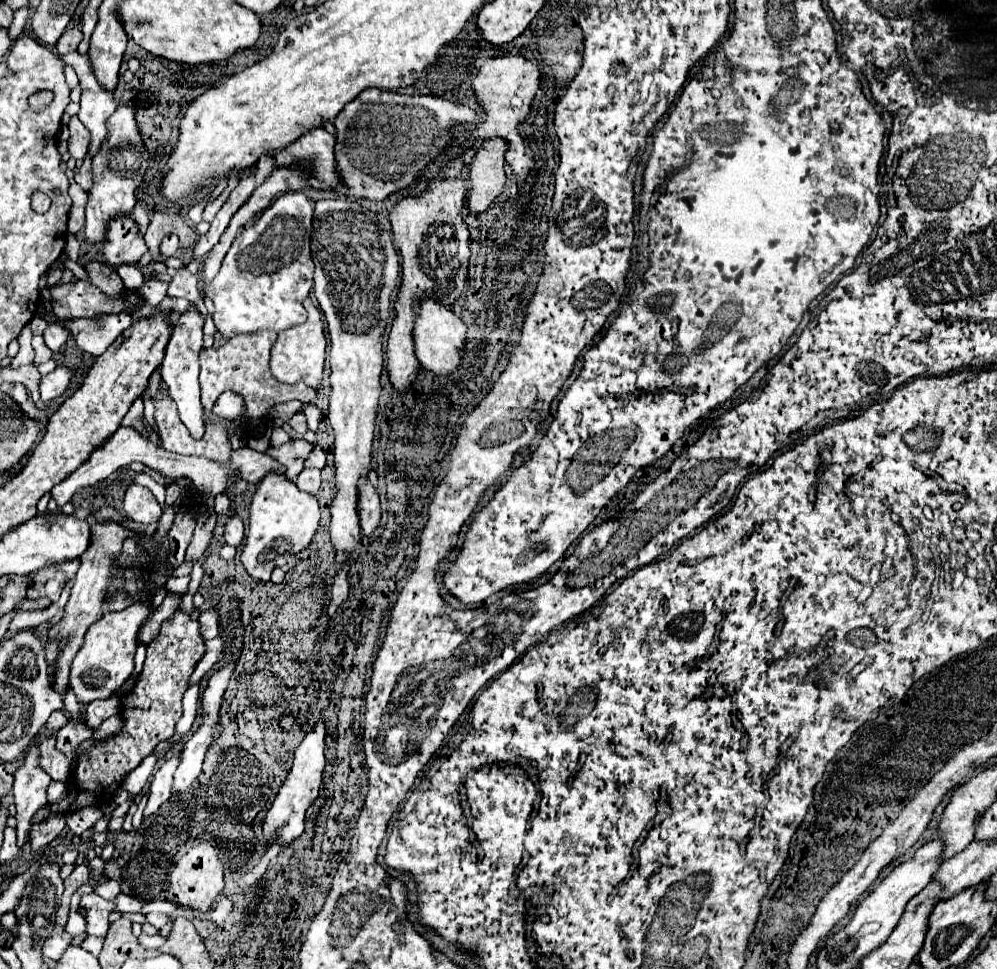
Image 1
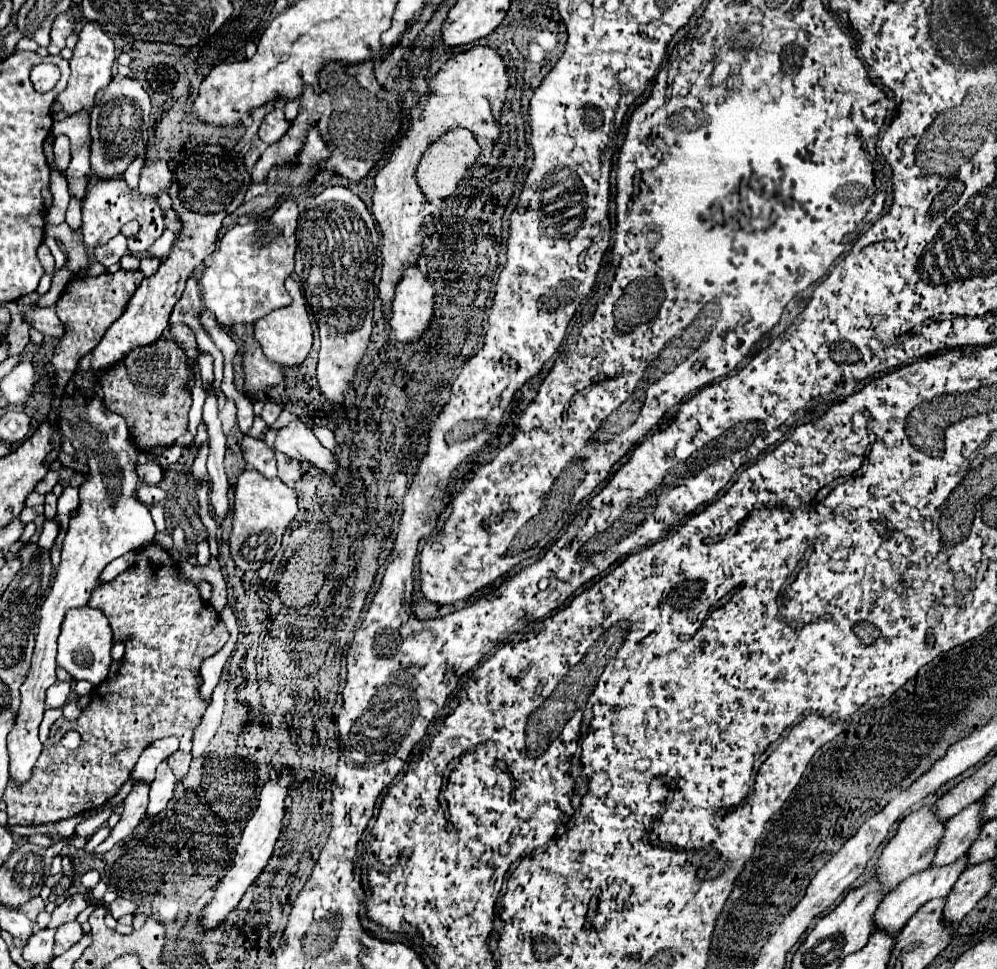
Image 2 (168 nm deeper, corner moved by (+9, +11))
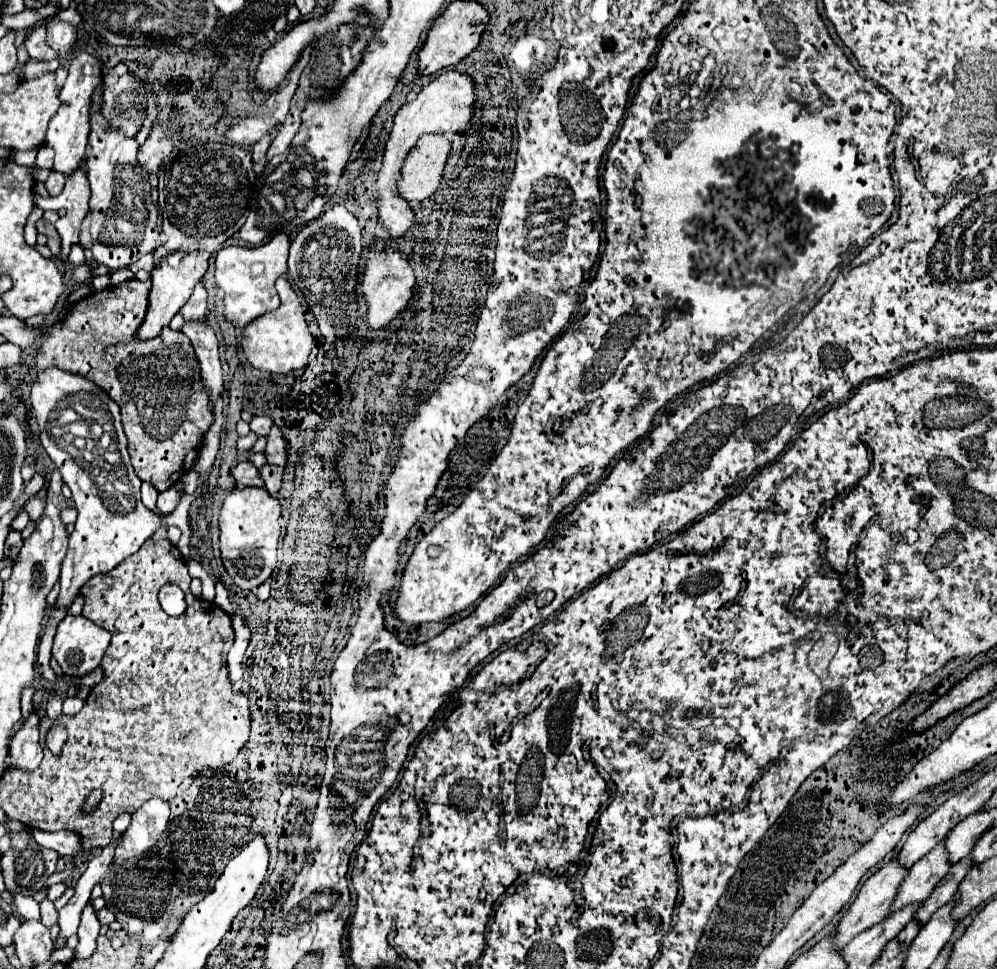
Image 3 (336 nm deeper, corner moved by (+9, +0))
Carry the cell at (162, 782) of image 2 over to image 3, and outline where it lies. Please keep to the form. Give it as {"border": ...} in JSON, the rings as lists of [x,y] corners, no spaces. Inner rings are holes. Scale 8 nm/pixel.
{"border":[[[165,799],[145,801],[131,819],[129,829],[123,833],[115,849],[113,863],[123,863],[157,843],[169,823],[169,803]]]}

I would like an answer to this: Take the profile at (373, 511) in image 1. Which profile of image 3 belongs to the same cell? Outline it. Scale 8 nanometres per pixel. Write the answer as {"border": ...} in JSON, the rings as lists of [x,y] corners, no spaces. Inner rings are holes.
{"border":[[[277,425],[271,427],[271,433],[267,435],[267,447],[265,447],[267,463],[285,467],[287,465],[287,441]]]}

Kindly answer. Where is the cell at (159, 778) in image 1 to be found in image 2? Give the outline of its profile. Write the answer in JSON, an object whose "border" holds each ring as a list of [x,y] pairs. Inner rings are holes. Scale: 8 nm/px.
{"border":[[[139,782],[133,792],[125,798],[123,802],[123,814],[121,820],[117,822],[117,826],[111,830],[111,834],[91,852],[91,856],[103,856],[105,852],[109,852],[117,842],[121,842],[123,838],[131,835],[134,829],[139,825],[145,816],[145,808],[147,808],[147,794],[149,794],[149,784]]]}

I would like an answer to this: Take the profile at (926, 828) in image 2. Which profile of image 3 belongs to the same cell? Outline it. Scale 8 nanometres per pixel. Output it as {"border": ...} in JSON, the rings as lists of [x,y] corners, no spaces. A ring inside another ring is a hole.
{"border":[[[893,857],[889,863],[885,863],[877,873],[873,873],[861,887],[857,899],[853,901],[853,905],[847,909],[847,913],[843,915],[839,927],[837,927],[837,937],[835,937],[835,945],[837,947],[845,947],[855,935],[859,935],[861,931],[881,923],[885,917],[889,917],[891,913],[891,901],[895,901],[897,893],[899,893],[899,885],[903,883],[903,879],[907,877],[909,869],[905,869],[897,857]]]}

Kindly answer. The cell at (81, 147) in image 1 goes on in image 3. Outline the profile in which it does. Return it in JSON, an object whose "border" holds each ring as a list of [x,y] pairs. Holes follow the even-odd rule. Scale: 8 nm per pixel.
{"border":[[[51,171],[49,179],[45,181],[45,187],[47,187],[49,195],[59,195],[63,191],[63,185],[65,185],[65,175],[59,173],[59,171]]]}

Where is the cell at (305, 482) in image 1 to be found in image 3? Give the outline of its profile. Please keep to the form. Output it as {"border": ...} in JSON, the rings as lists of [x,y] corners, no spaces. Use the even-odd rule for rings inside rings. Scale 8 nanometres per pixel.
{"border":[[[263,465],[261,467],[263,471],[263,479],[265,479],[265,487],[271,495],[277,495],[279,489],[281,489],[281,483],[283,483],[283,473],[285,469],[283,467],[277,467],[277,465]]]}

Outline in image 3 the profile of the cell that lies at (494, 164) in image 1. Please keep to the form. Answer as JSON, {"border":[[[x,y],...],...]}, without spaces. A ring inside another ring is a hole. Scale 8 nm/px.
{"border":[[[423,135],[403,163],[399,179],[401,197],[409,203],[429,199],[443,181],[449,153],[451,141],[445,135]]]}

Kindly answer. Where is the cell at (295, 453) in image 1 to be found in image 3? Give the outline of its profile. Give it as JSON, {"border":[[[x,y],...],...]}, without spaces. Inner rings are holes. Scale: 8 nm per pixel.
{"border":[[[249,459],[239,461],[233,475],[235,475],[235,481],[245,485],[245,487],[265,487],[265,481],[263,481],[259,469]]]}

